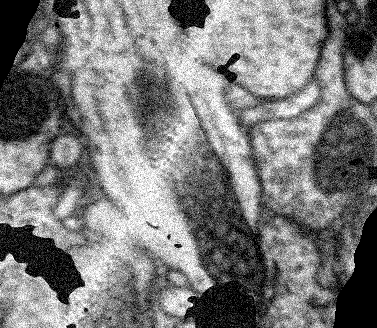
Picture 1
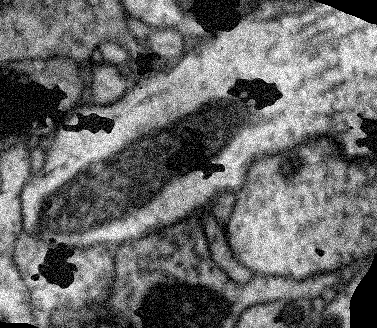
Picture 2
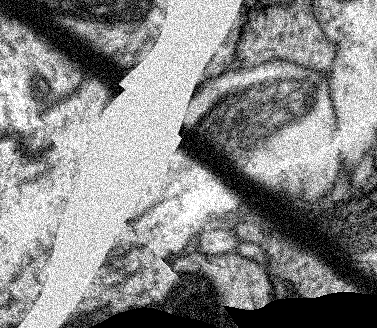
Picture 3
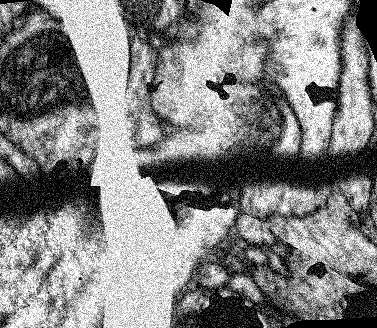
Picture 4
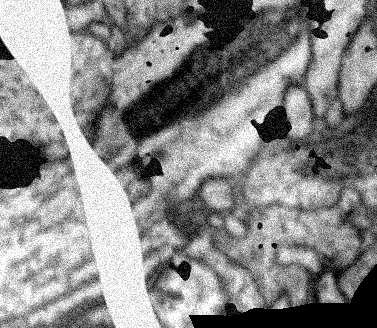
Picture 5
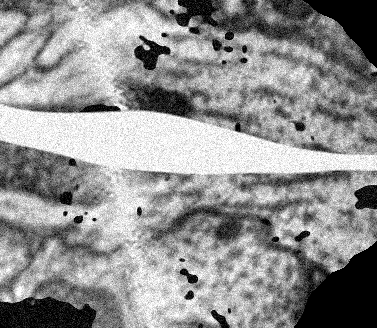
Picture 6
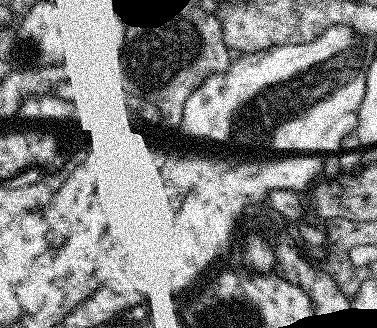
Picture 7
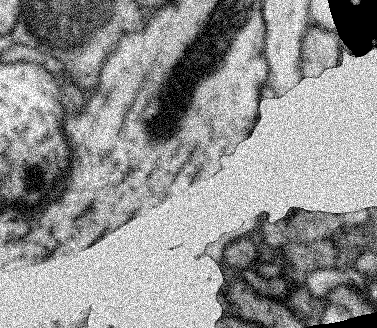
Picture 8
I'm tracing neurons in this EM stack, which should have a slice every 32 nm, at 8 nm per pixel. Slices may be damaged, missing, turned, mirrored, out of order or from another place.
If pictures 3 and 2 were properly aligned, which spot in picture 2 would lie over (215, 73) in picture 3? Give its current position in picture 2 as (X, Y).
(128, 245)

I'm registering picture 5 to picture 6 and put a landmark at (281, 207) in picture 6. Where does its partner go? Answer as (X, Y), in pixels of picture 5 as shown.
(1, 203)

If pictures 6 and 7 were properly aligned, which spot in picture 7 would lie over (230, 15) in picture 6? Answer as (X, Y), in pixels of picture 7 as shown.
(246, 235)

